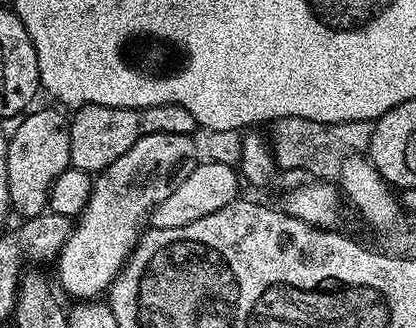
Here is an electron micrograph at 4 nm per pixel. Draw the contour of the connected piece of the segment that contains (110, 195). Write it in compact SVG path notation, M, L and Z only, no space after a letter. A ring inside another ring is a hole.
M158 132L145 135L140 141L121 154L117 161L111 163L105 171L98 173L92 185L91 196L85 210L72 227L71 236L59 252L55 262L59 274L60 287L75 300L93 300L101 292L106 293L115 281L116 274L123 268L125 261L131 256L136 242L142 235L146 220L152 209L169 198L185 178L189 178L199 163L195 138L190 135Z

